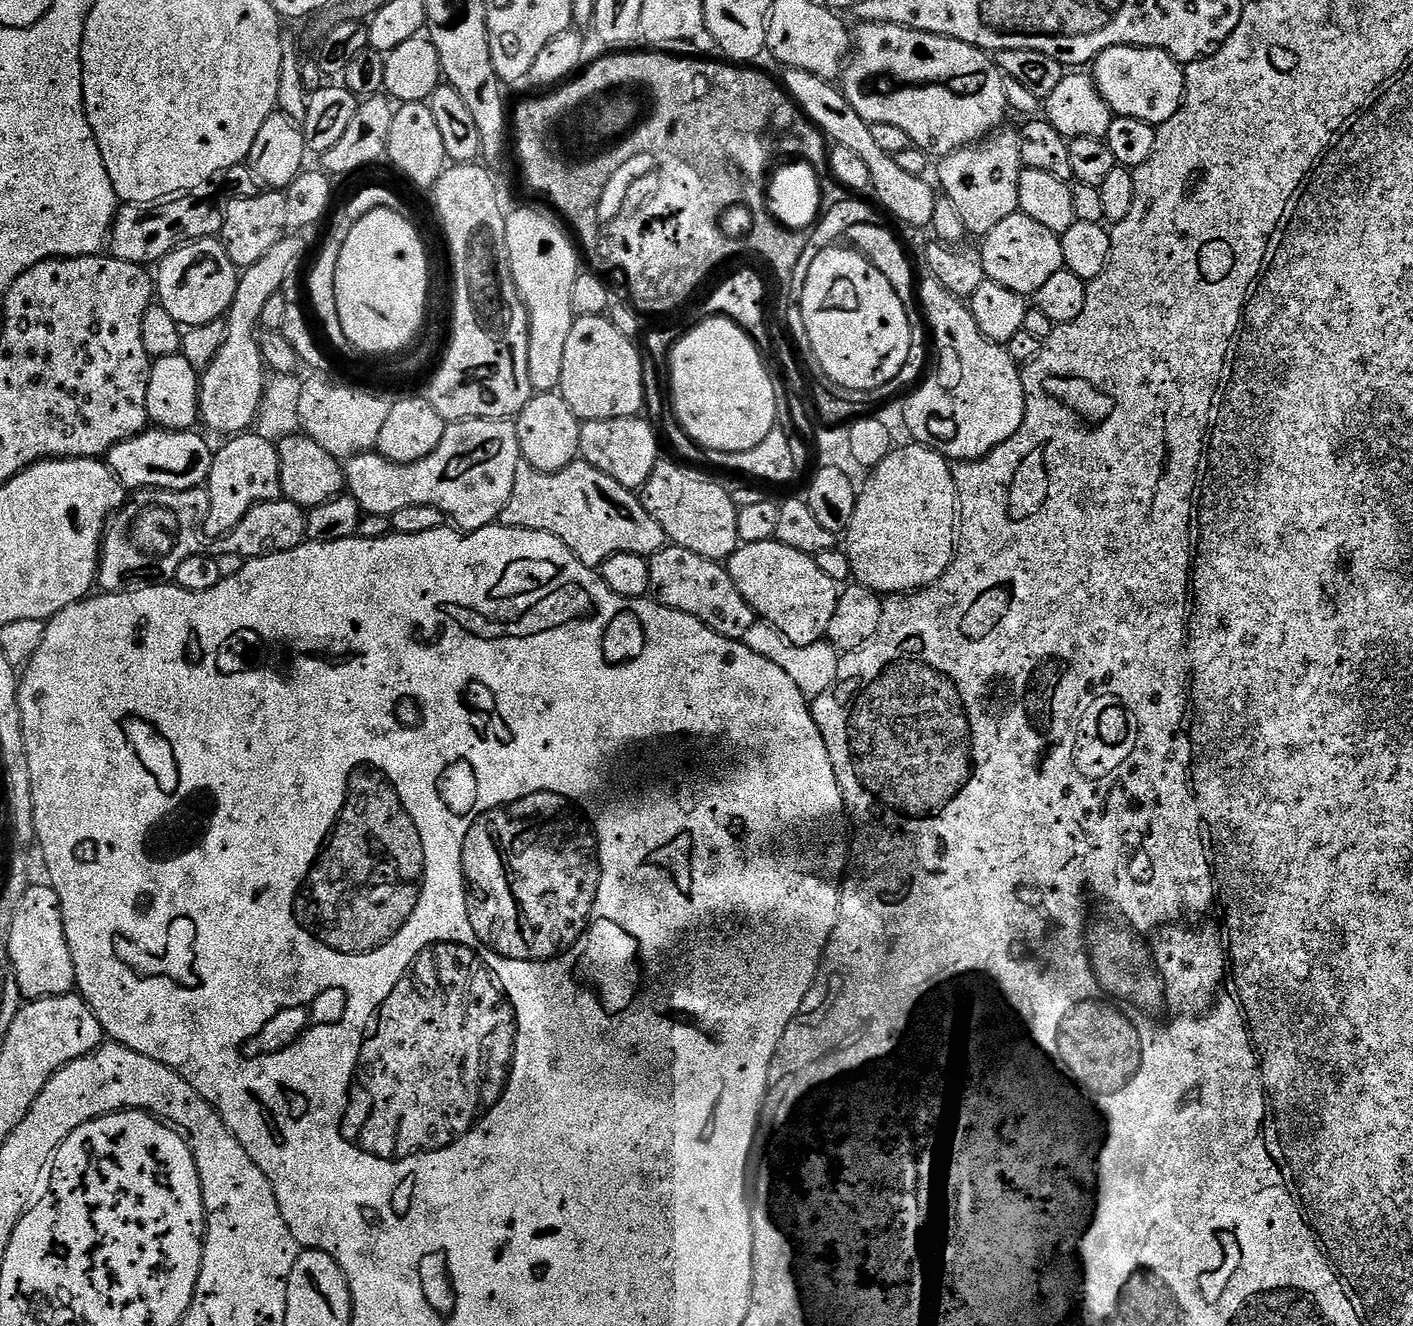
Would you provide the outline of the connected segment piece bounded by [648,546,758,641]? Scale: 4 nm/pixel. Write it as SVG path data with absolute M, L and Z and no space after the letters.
M665 546L651 557L648 569L651 591L659 603L676 612L690 614L720 636L743 641L744 635L758 624L756 613L748 605L746 598L738 594L738 586L734 586L723 563L707 560L685 548Z

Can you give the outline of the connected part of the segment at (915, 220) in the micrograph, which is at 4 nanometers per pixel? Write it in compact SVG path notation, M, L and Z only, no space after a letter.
M844 108L844 124L848 124L848 136L840 136L840 146L852 150L869 168L871 191L876 191L880 204L892 216L897 216L904 224L913 224L916 228L928 228L934 218L937 193L932 193L930 185L924 178L911 176L902 163L895 164L888 152L878 146L873 129L853 108Z

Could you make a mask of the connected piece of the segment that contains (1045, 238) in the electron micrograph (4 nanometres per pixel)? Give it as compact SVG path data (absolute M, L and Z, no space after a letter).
M1019 210L1003 222L998 222L998 226L983 237L981 244L984 245L979 245L978 251L985 277L1025 298L1035 297L1036 292L1046 286L1046 281L1064 268L1060 237L1044 226L1038 226L1034 218L1025 216Z

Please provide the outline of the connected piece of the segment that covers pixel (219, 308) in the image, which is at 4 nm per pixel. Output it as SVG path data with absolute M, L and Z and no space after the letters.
M219 239L196 240L185 244L161 260L155 271L157 272L154 272L154 292L158 297L159 307L164 308L166 314L170 314L170 318L174 318L174 322L185 329L202 328L207 324L217 323L236 301L238 269L230 262Z

